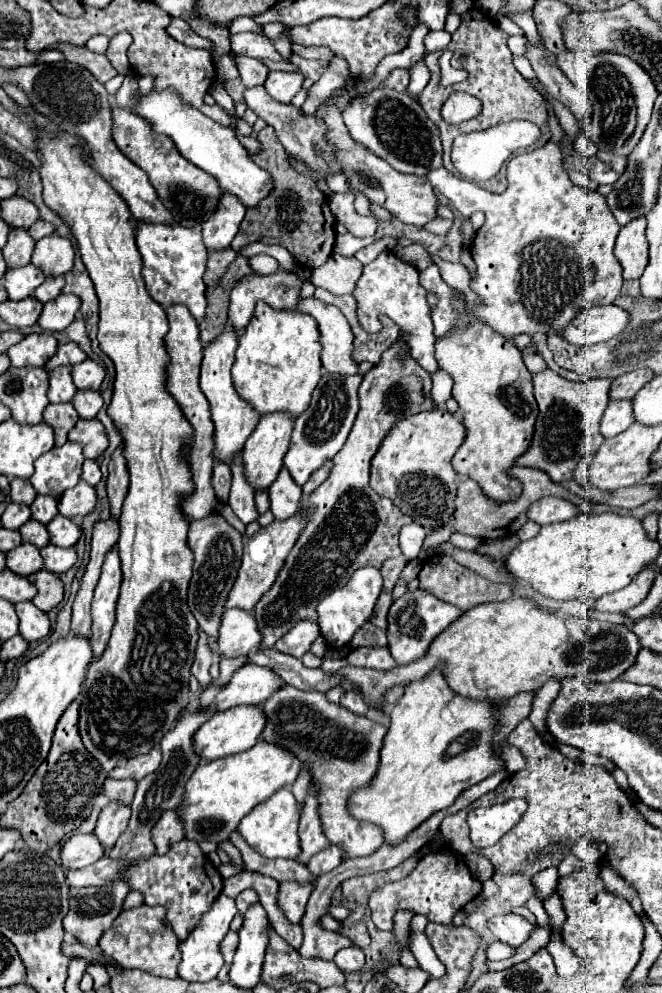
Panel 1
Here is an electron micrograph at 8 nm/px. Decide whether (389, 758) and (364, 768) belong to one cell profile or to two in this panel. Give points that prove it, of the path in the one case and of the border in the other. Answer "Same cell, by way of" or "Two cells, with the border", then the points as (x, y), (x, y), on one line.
Two cells, with the border (348, 804), (353, 791), (371, 783), (372, 778), (376, 775), (376, 770), (379, 770), (380, 750), (382, 749), (387, 729)

